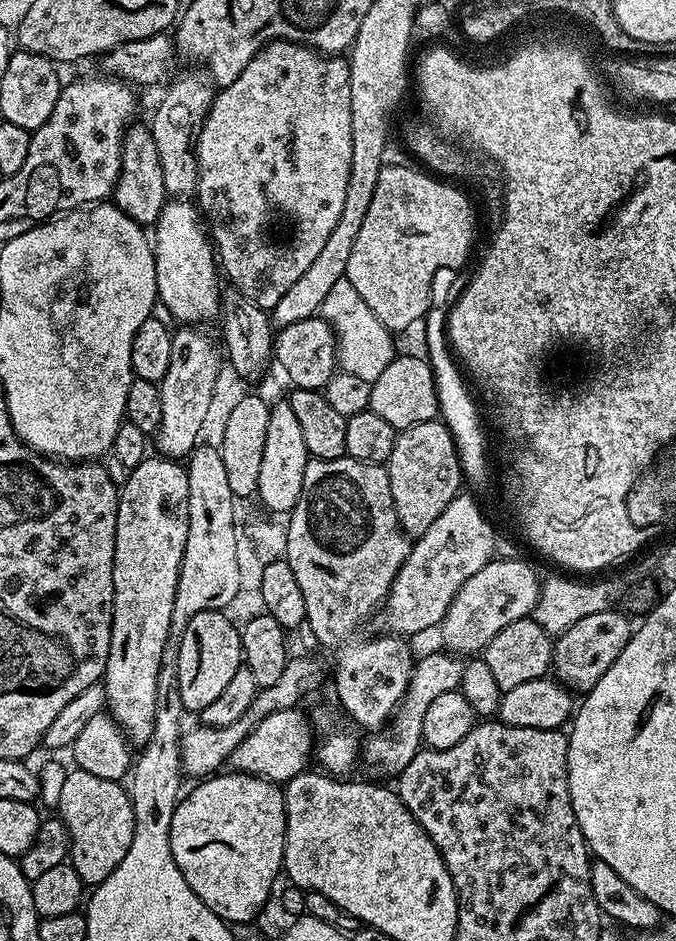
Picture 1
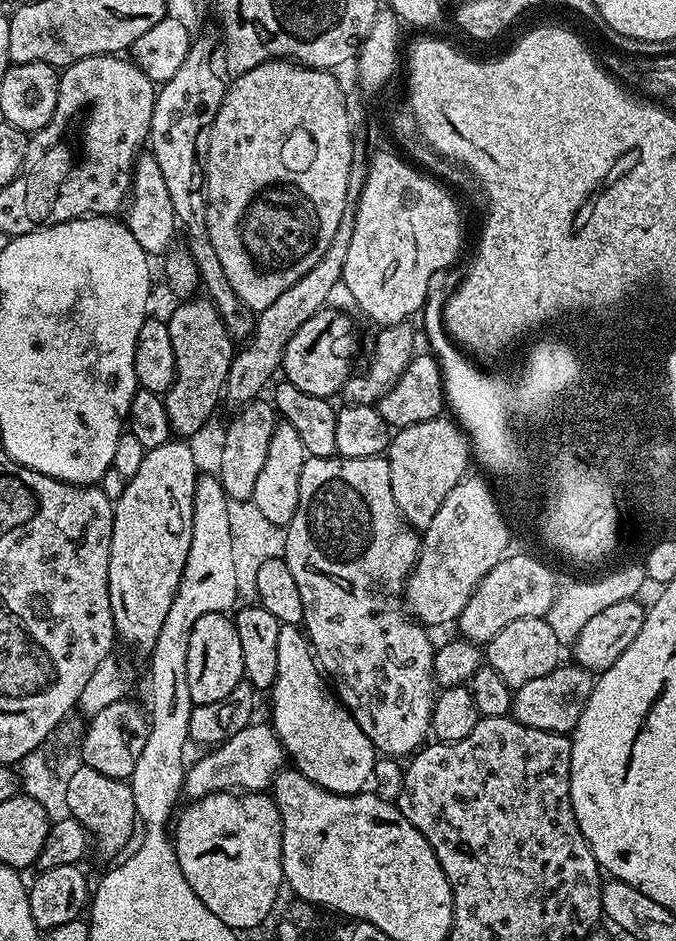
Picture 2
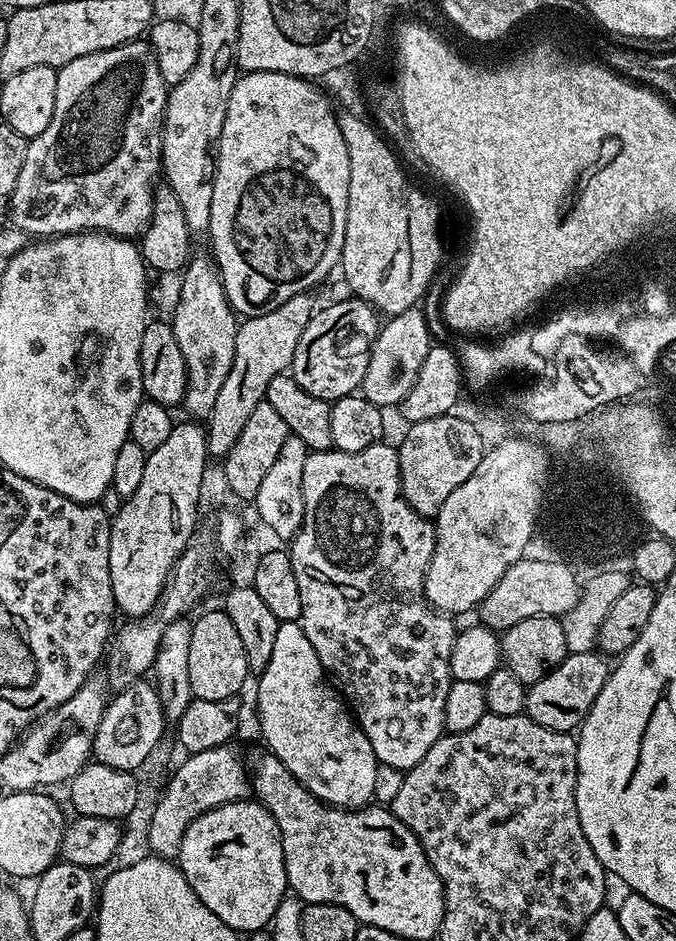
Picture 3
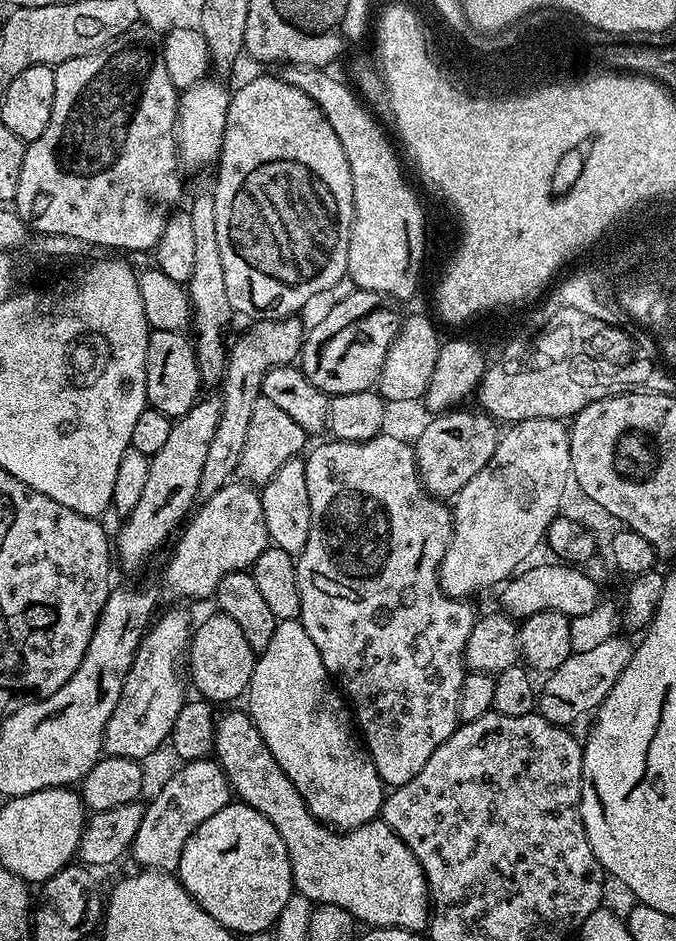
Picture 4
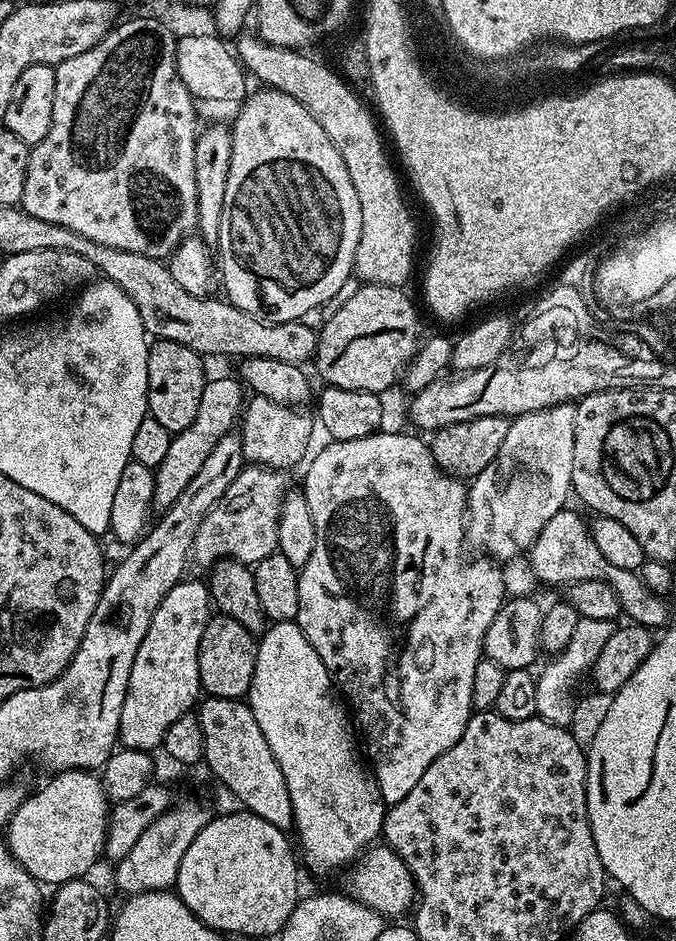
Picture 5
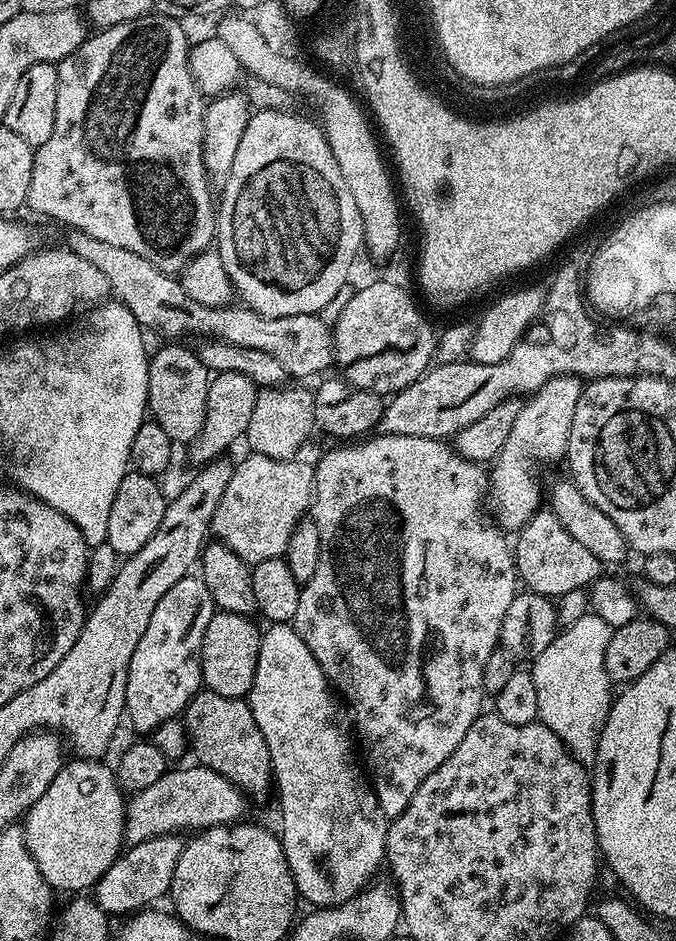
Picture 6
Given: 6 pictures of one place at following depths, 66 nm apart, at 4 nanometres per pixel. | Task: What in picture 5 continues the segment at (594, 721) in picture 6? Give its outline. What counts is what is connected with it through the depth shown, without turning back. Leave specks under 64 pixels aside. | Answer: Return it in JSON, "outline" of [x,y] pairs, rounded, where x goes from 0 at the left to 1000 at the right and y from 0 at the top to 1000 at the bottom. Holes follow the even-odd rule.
{"outline":[[[861,657],[855,665],[849,665],[849,674],[843,682],[837,682],[837,689],[827,693],[825,699],[817,699],[811,707],[793,718],[796,729],[796,750],[793,760],[800,765],[811,765],[817,769],[830,772],[845,770],[846,760],[852,757],[852,744],[846,741],[846,730],[858,717],[868,715],[876,706],[891,695],[891,687],[902,682],[908,671],[907,660],[891,657]]]}

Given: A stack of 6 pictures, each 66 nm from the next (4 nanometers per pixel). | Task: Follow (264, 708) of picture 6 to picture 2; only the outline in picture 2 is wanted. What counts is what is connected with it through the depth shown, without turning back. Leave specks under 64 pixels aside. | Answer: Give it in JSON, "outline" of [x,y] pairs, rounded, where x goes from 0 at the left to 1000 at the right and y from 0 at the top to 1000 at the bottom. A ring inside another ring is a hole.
{"outline":[[[438,665],[416,666],[411,674],[411,716],[399,732],[401,772],[420,790],[425,807],[439,820],[453,823],[459,831],[494,844],[521,846],[546,836],[544,828],[556,816],[559,800],[547,784],[536,780],[536,772],[524,767],[513,752],[494,739],[493,732],[479,731],[478,722],[481,719],[454,675]]]}

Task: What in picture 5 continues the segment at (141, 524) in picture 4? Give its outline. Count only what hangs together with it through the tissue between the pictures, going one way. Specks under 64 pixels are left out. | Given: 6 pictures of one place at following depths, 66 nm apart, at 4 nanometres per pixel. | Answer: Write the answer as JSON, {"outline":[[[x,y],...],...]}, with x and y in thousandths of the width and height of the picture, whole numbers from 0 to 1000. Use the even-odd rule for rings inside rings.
{"outline":[[[325,400],[321,404],[309,403],[303,407],[299,414],[299,427],[293,430],[293,440],[287,444],[287,448],[281,448],[281,453],[275,453],[275,457],[256,462],[246,487],[240,487],[240,491],[228,498],[231,515],[225,535],[232,541],[249,541],[260,532],[263,527],[275,521],[281,508],[287,508],[287,504],[293,504],[299,491],[305,491],[305,487],[311,487],[311,478],[317,478],[317,474],[322,474],[325,467],[351,454],[364,428],[362,409],[354,403],[351,404],[343,400]]]}

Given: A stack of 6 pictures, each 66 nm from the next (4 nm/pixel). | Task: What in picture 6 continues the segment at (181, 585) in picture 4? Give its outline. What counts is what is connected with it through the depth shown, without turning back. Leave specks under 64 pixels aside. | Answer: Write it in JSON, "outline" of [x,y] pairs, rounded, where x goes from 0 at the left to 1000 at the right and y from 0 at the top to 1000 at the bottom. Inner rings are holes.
{"outline":[[[373,480],[343,498],[340,516],[334,516],[334,525],[328,525],[322,542],[317,542],[312,569],[324,577],[340,580],[365,599],[416,593],[429,567],[435,567],[439,557],[460,541],[466,518],[463,494],[450,487],[407,489]]]}

